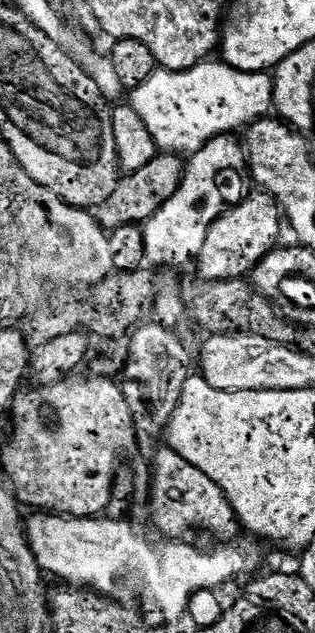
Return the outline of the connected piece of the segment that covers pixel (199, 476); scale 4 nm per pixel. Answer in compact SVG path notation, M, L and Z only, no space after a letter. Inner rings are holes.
M163 446L158 452L158 461L154 464L154 489L150 496L150 512L163 537L182 540L189 537L186 536L189 532L198 532L203 528L208 535L215 536L215 541L230 542L240 532L238 516L224 490L169 446Z

